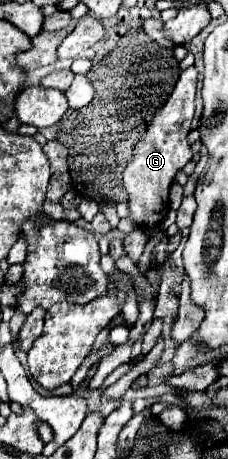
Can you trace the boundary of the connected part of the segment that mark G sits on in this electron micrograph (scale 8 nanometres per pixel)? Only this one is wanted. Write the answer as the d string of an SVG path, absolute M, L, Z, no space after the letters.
M196 66L182 70L174 92L166 104L156 112L146 134L134 146L134 156L124 170L124 188L130 194L130 218L144 226L156 226L168 212L168 190L174 182L174 176L192 160L192 150L186 142L190 124L194 118L194 94L196 94Z

